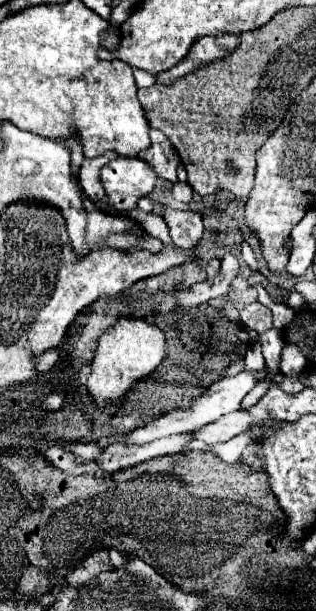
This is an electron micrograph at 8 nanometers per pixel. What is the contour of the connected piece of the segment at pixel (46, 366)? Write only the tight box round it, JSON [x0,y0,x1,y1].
[36,350,60,372]

